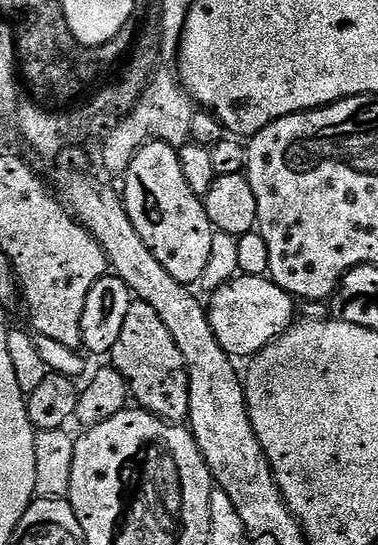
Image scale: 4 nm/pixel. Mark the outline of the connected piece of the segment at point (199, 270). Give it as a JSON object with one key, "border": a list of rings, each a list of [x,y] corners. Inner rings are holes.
{"border":[[[163,141],[148,142],[132,159],[124,181],[128,219],[132,219],[132,227],[140,231],[140,239],[144,239],[148,251],[160,259],[160,267],[181,285],[201,282],[216,230],[208,219],[203,198],[198,197],[184,179],[178,149]]]}

